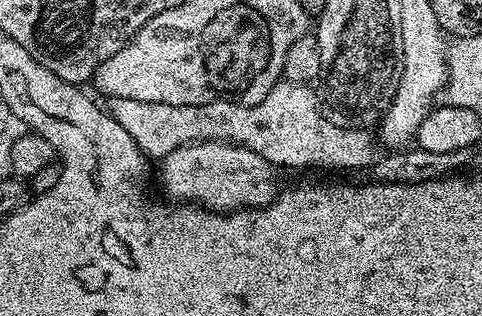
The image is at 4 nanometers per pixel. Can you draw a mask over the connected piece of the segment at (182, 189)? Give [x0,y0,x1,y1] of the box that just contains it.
[161,140,279,212]

